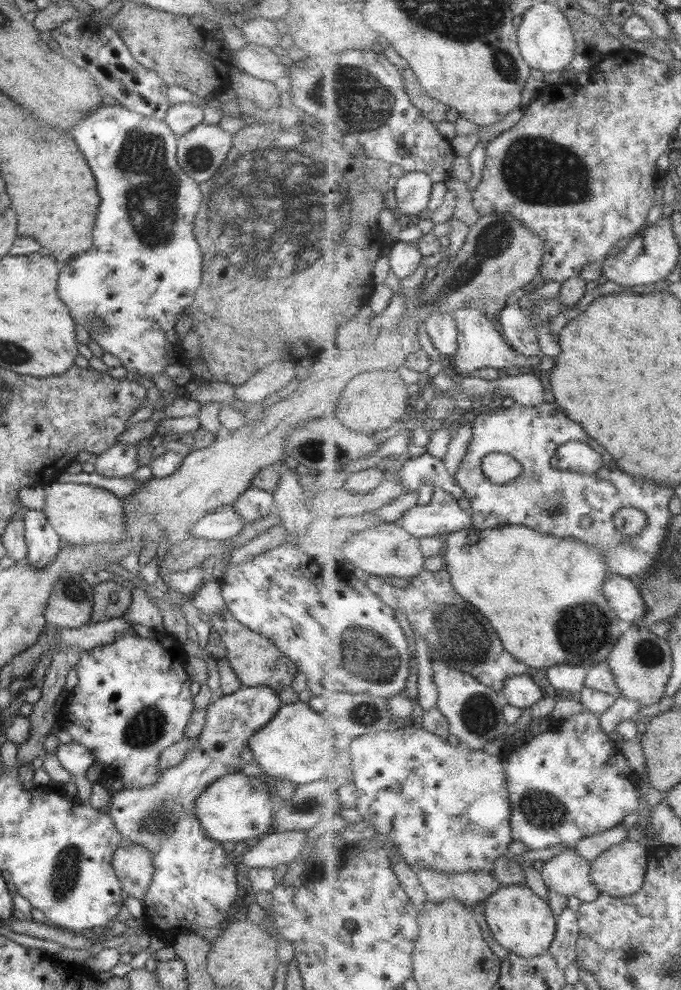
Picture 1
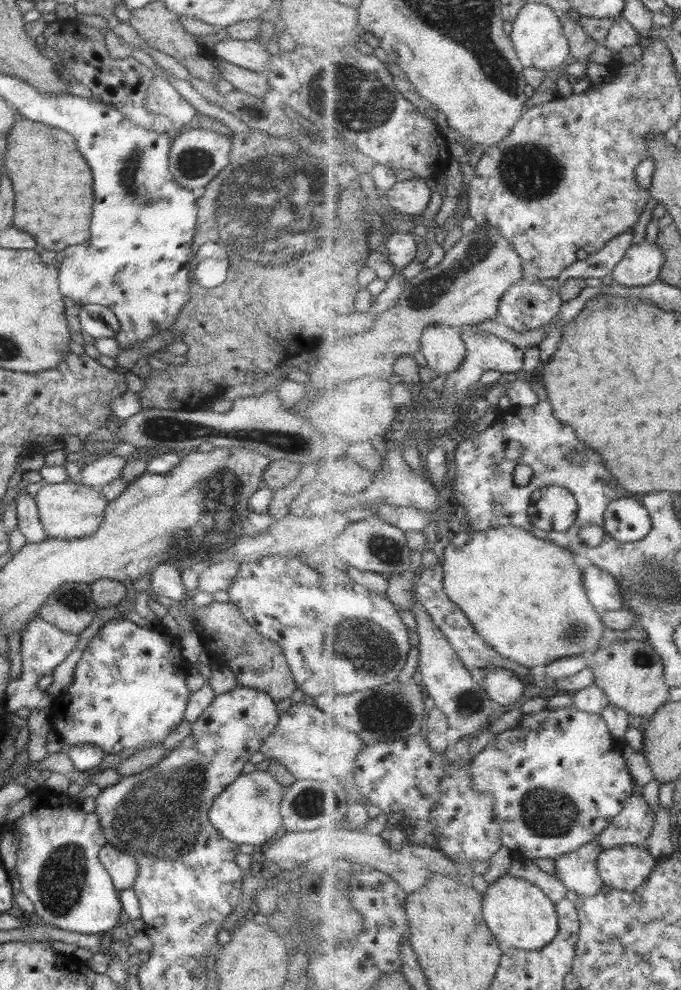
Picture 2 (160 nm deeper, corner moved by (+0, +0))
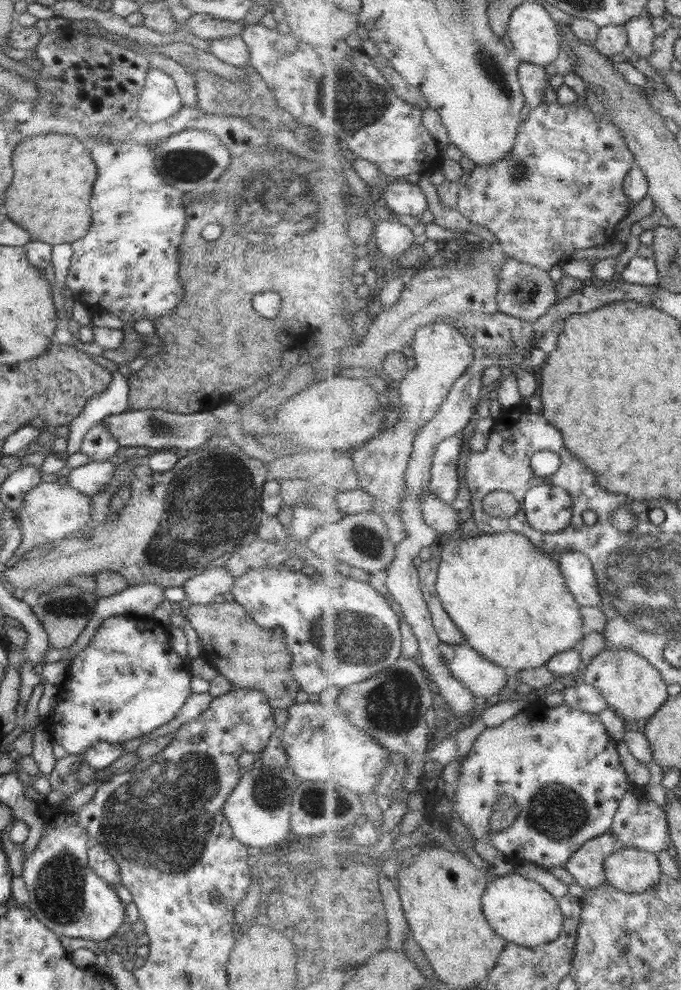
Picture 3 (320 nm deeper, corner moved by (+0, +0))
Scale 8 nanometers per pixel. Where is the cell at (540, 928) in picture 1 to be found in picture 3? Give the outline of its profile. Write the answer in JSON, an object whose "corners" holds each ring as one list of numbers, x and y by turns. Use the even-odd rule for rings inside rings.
{"corners":[[519,873,493,876,482,899,490,925,503,937,525,947,553,943,564,930,564,914,555,897,539,884]]}

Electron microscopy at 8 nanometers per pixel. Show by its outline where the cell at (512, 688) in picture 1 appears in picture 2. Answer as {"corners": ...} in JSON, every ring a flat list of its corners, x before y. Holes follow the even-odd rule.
{"corners":[[489,667,484,672,484,682,490,697,501,706,517,706,517,700,525,694,524,678,515,674,512,670,505,670,503,667]]}

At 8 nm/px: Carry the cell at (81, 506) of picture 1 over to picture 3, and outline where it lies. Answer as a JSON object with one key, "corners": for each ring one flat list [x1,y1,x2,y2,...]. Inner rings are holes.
{"corners":[[40,481,22,496,22,503,16,510,21,541,9,559,9,563,18,561,23,554,27,554,42,544,53,543,69,537,72,532,75,532,75,529,80,529,88,521,90,510,90,496,73,490,65,483,60,486,55,481]]}

